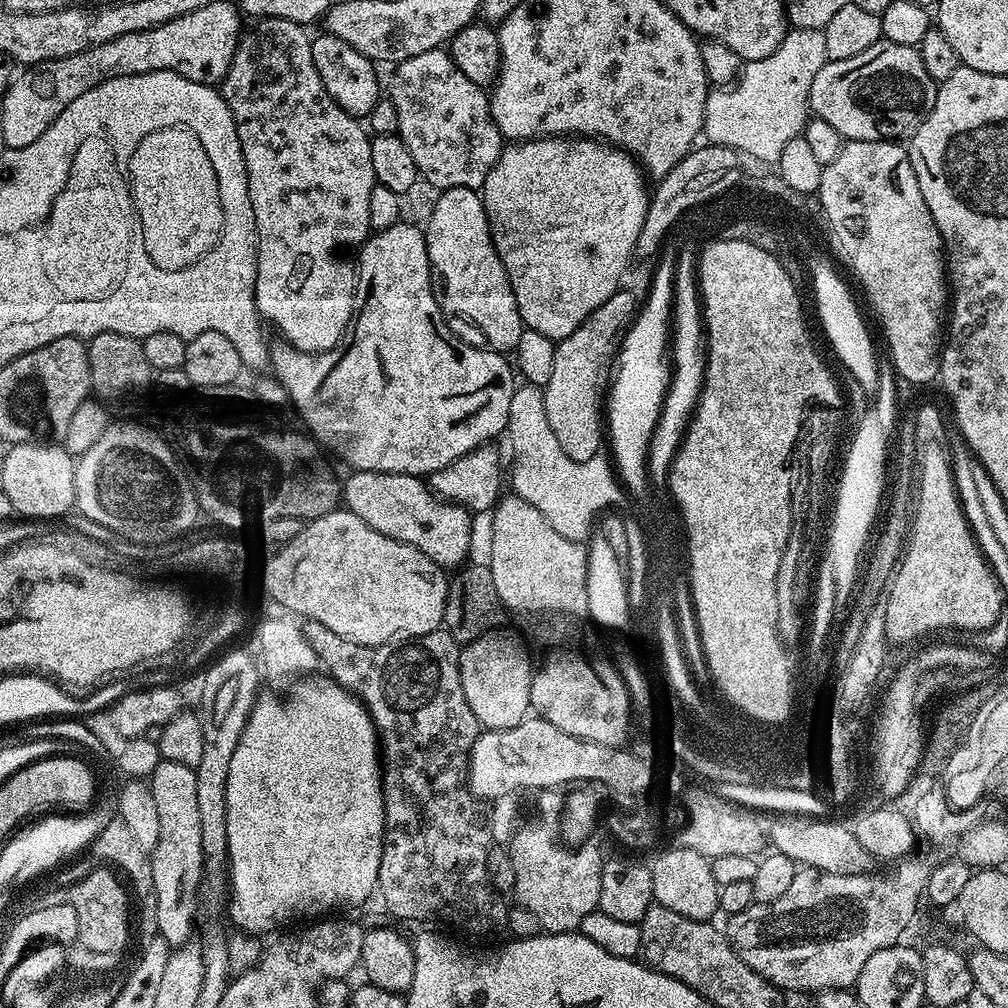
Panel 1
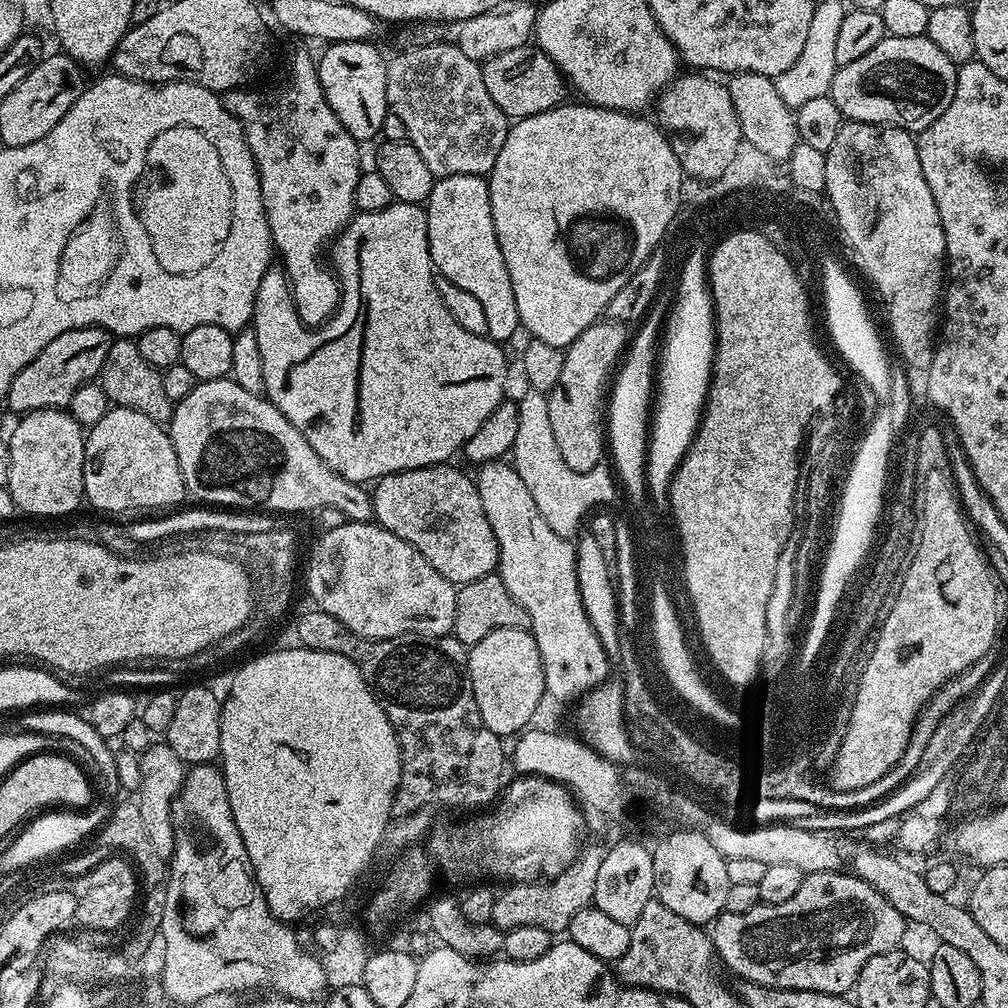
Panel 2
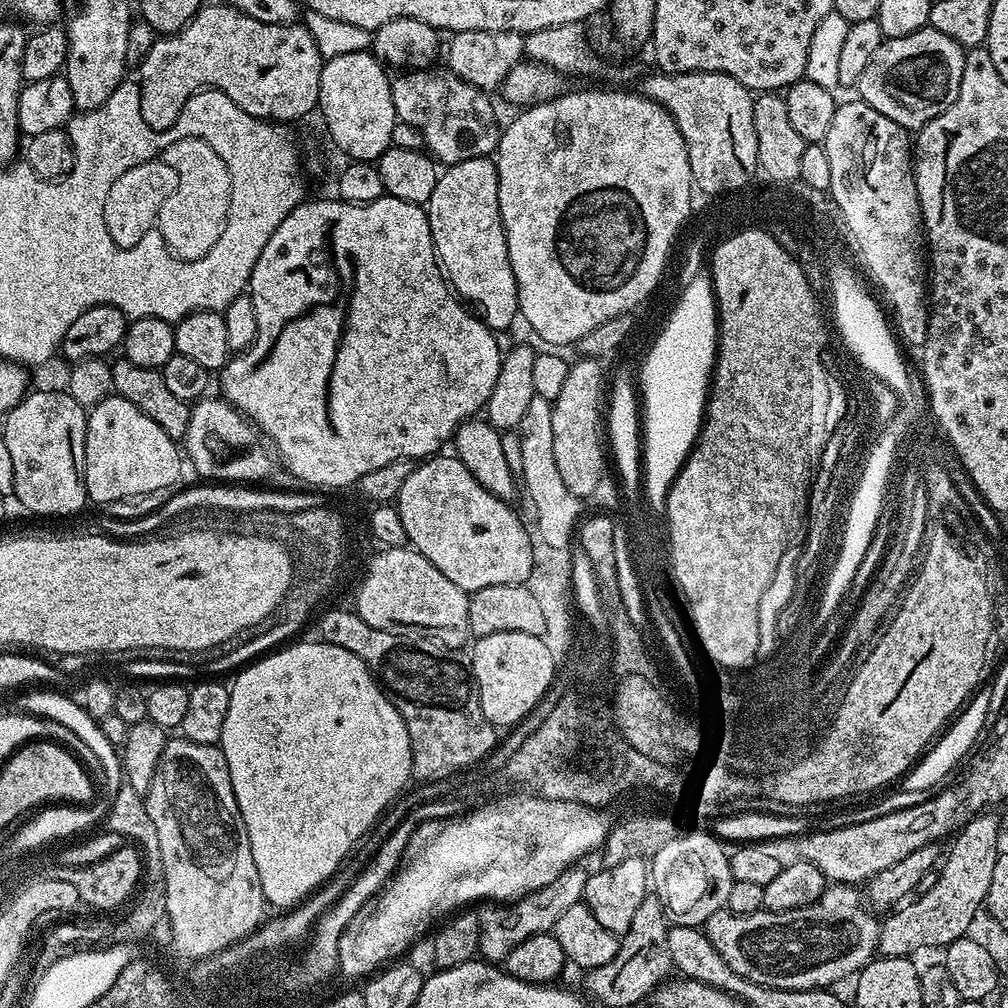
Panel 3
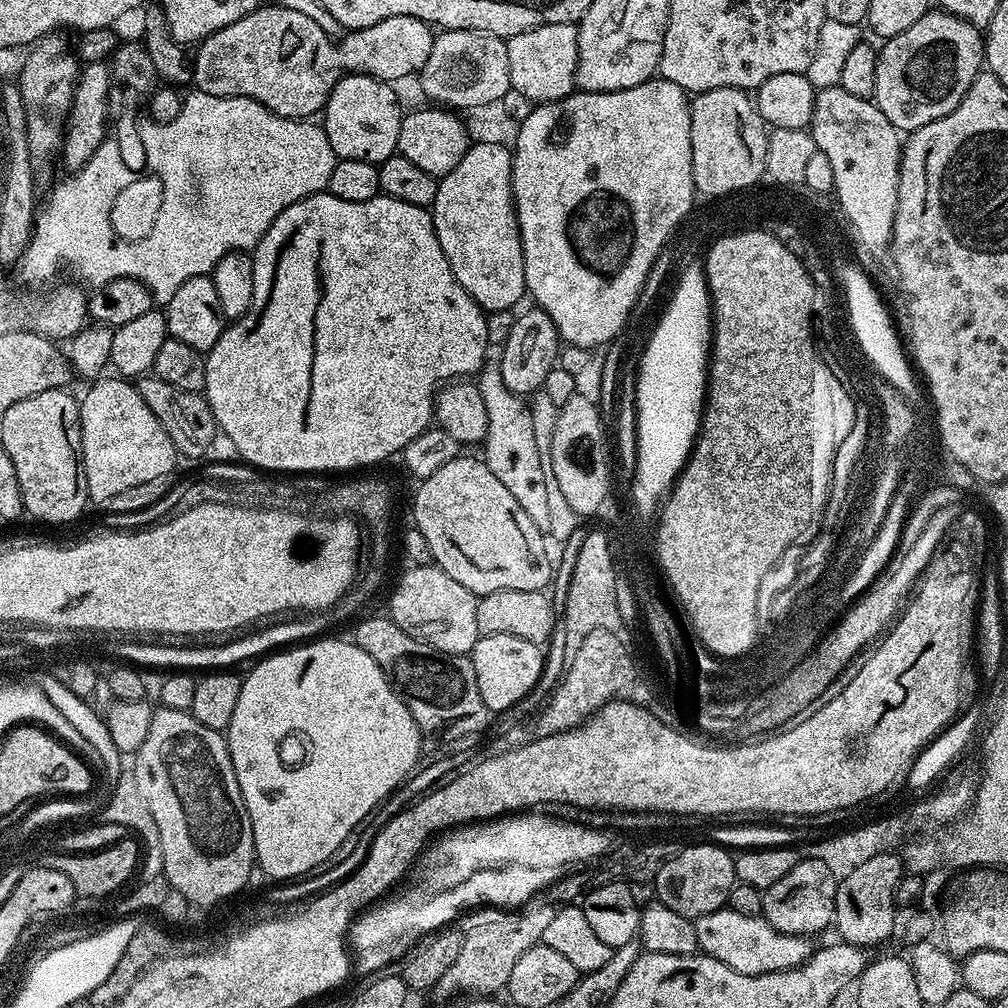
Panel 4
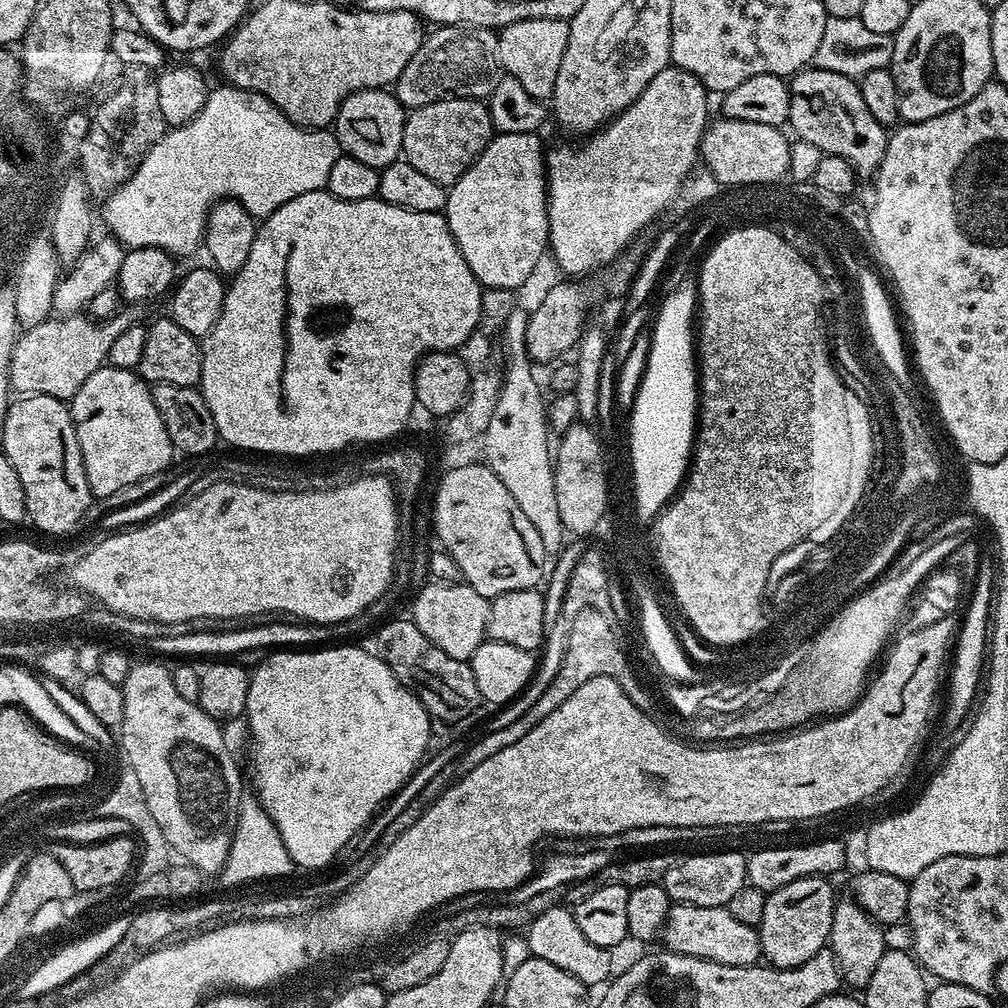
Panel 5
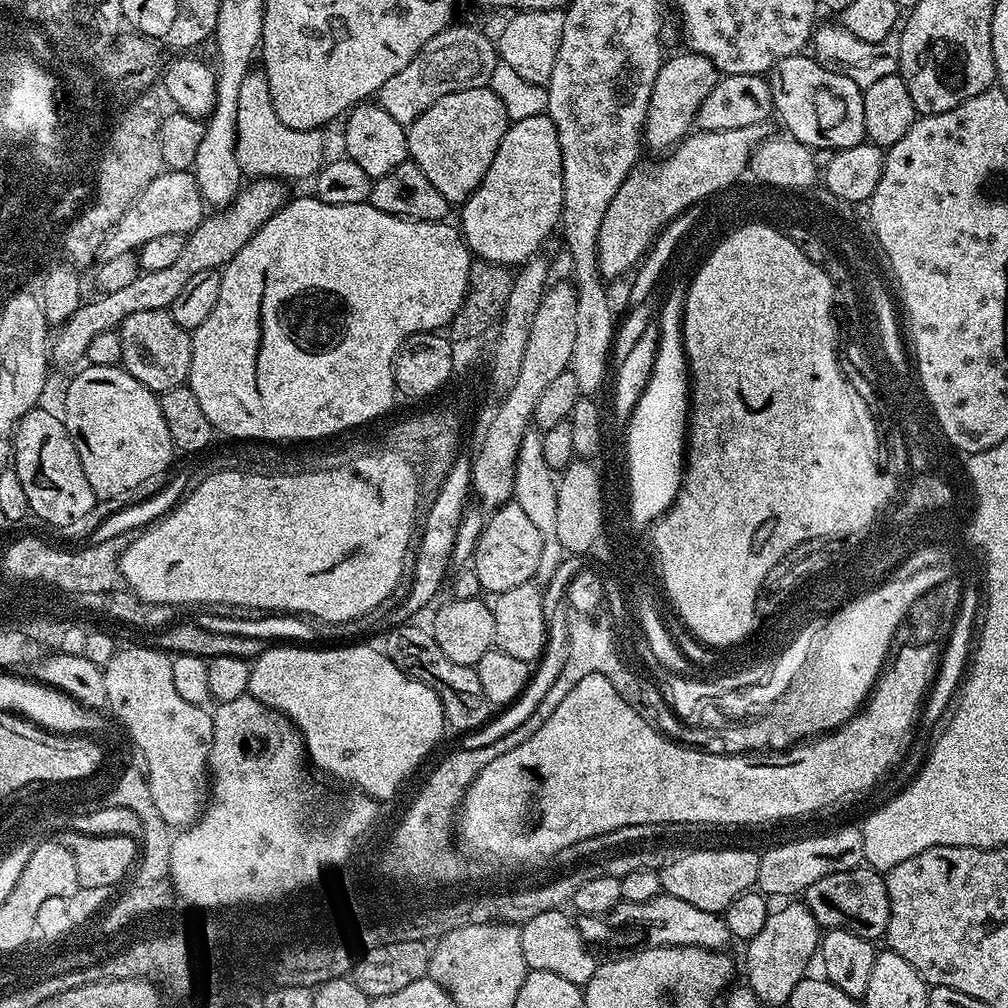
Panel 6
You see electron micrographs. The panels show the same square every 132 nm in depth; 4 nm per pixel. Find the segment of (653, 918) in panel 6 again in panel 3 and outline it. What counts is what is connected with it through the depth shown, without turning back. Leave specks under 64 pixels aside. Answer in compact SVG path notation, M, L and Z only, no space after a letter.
M833 883L825 887L822 895L813 904L791 908L785 912L761 910L739 916L723 908L718 910L718 914L710 914L702 930L710 938L714 950L722 954L722 962L726 962L726 966L730 966L734 974L742 974L742 978L750 982L786 990L831 989L836 986L832 984L838 983L839 980L844 980L847 976L855 977L878 952L876 943L881 921L877 913L862 899L861 893L859 896L856 891L855 887L847 884Z

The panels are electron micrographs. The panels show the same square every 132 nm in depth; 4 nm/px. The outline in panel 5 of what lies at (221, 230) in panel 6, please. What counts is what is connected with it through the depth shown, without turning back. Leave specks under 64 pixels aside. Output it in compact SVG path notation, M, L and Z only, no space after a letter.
M128 306L108 320L94 320L87 314L57 315L43 320L38 326L23 329L17 335L10 358L8 382L11 391L71 401L72 396L82 390L82 382L86 382L86 378L90 378L94 370L105 367L110 346L114 346L118 334L141 323L145 319L144 312L143 307Z

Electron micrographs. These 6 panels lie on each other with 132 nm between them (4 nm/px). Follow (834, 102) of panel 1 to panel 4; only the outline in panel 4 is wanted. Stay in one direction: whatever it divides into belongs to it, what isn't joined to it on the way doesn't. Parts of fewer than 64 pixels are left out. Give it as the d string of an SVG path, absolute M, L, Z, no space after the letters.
M929 10L914 26L879 45L874 102L904 134L950 114L982 71L985 43L981 29L970 22L943 10Z

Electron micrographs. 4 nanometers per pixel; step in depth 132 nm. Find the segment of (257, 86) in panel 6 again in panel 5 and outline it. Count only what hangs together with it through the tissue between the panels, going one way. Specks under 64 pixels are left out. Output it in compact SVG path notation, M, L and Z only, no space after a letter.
M223 86L224 88L213 87L209 91L206 102L202 110L190 122L177 124L169 127L158 142L154 142L149 148L148 153L144 155L144 160L133 172L132 176L126 183L121 184L115 192L111 193L103 201L104 220L108 223L108 228L113 237L124 245L125 249L129 248L161 248L170 253L174 258L188 256L197 247L201 247L204 238L204 225L208 223L208 211L216 205L218 200L237 200L253 218L266 218L278 210L278 206L286 206L290 198L298 198L298 194L310 194L319 192L325 187L330 178L330 169L334 162L342 154L340 143L336 141L335 131L332 130L313 130L311 128L301 128L299 124L287 118L277 110L273 104L268 101L268 97L258 94L257 92L248 92L244 88L234 88Z

